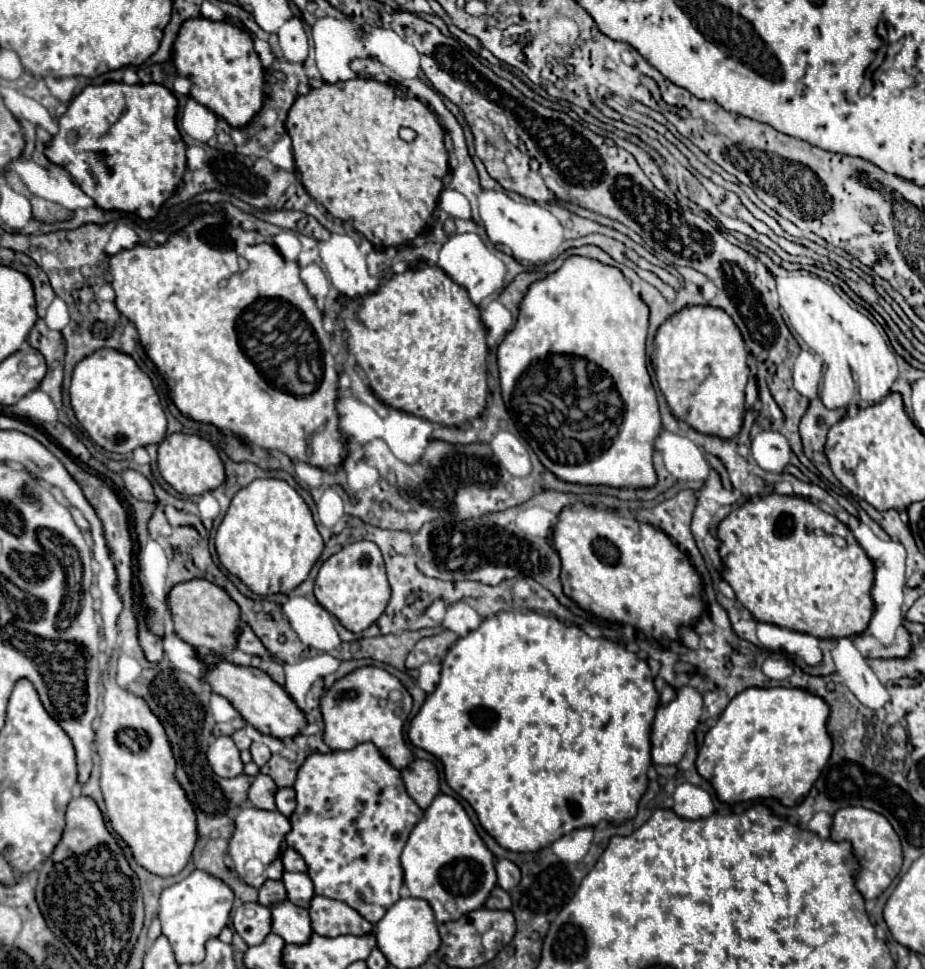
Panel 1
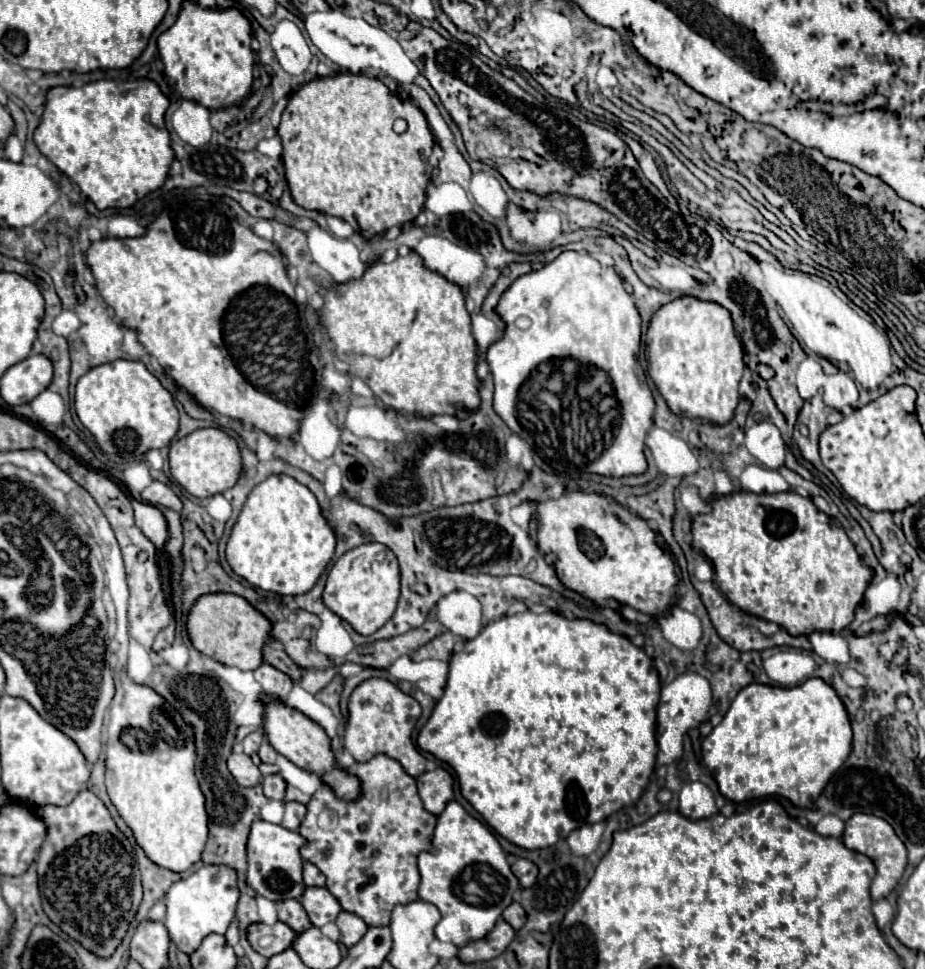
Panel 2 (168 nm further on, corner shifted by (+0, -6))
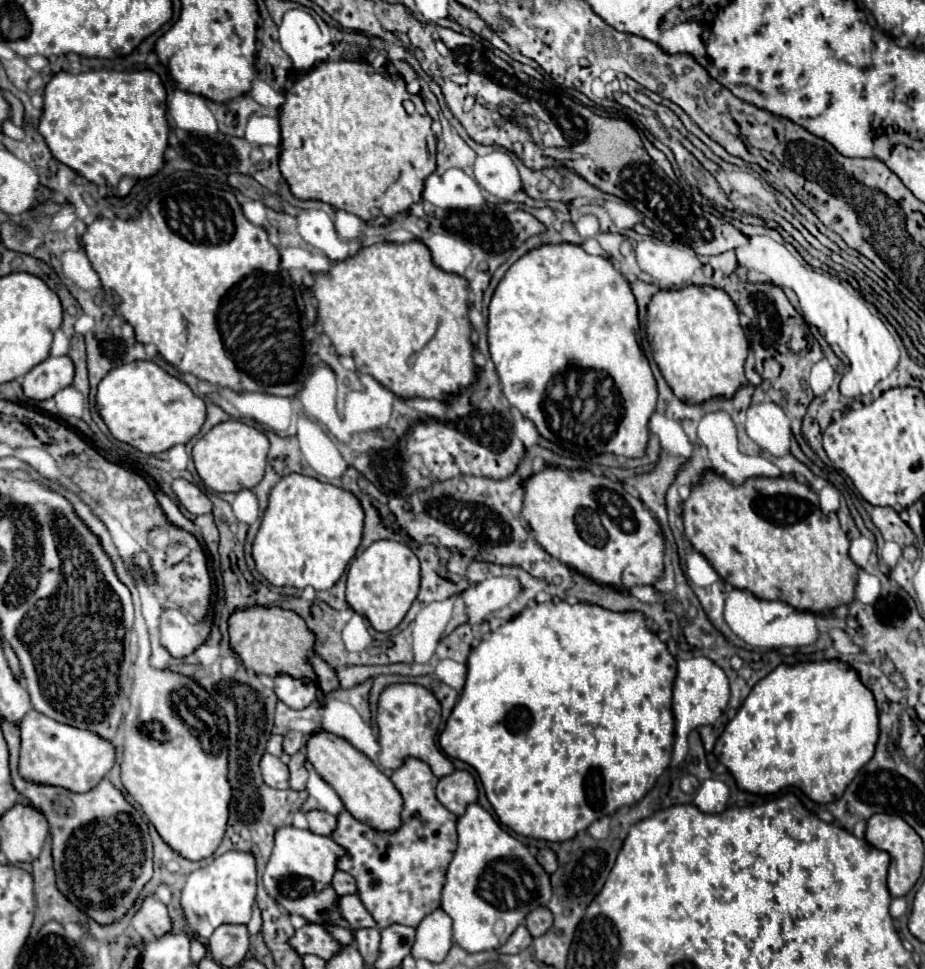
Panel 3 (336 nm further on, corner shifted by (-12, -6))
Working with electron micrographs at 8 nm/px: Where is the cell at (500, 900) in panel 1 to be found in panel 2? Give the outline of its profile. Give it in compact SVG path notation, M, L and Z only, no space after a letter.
M512 903L512 907L508 907L508 909L504 911L502 919L508 921L508 923L518 931L518 929L522 929L522 925L526 923L526 911L522 909L520 903Z

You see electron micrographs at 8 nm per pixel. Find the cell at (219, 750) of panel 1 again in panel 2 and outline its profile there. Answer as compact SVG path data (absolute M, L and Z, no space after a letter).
M232 753L228 759L228 769L242 787L254 787L262 783L260 769L252 763L252 759L246 753Z

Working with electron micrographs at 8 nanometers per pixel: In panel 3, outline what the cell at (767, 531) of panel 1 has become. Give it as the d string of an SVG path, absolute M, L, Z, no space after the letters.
M708 471L702 477L700 485L692 487L690 497L684 501L684 535L690 539L690 543L694 545L696 551L700 551L710 563L712 567L718 571L718 575L730 583L736 589L742 591L752 591L758 599L784 599L784 603L788 603L790 607L796 607L798 611L812 611L812 613L822 613L824 609L834 611L836 607L848 607L854 601L854 593L856 593L856 583L858 583L858 571L860 567L850 559L848 549L850 549L850 539L848 535L842 531L840 521L836 517L836 513L828 513L824 515L818 507L818 495L804 483L798 483L792 477L776 477L776 479L762 479L762 477L754 477L748 479L746 483L742 483L740 487L734 487L732 483L728 483L722 475Z

